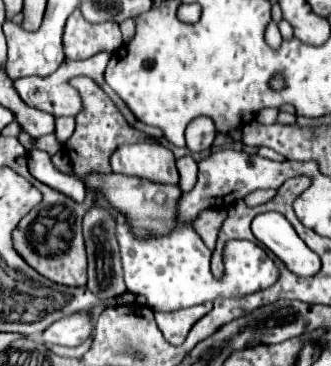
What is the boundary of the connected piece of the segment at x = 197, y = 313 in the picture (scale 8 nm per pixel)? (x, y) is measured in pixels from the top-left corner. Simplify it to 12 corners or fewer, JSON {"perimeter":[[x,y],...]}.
{"perimeter":[[201,303],[155,313],[157,327],[171,345],[181,345],[189,329],[213,307]]}

